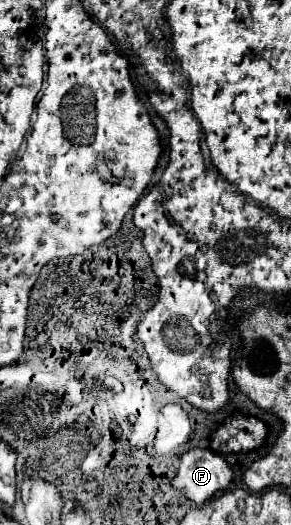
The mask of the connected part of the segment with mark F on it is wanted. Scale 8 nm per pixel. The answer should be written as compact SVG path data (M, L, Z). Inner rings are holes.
M191 449L181 457L179 473L171 483L191 501L203 505L217 491L227 491L233 479L233 467L219 453L209 449Z

